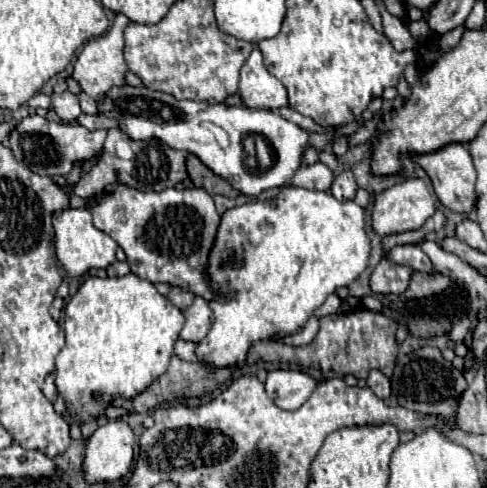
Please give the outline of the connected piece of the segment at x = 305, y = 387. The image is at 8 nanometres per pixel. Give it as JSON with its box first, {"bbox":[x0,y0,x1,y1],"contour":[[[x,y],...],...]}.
{"bbox":[265,370,317,410],"contour":[[[273,370],[267,374],[265,390],[283,410],[297,410],[315,390],[317,382],[301,370]]]}

